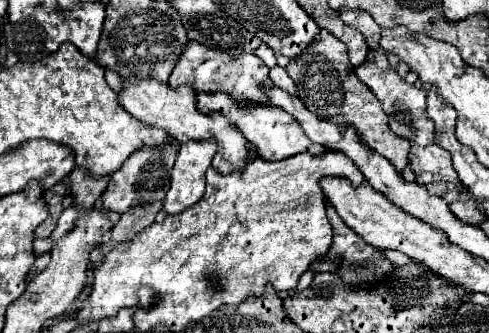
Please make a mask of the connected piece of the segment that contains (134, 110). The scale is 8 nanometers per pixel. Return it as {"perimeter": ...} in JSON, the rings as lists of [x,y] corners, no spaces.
{"perimeter":[[[131,76],[123,82],[123,90],[117,94],[119,104],[131,112],[135,118],[139,118],[145,124],[159,126],[167,130],[169,136],[177,138],[179,142],[187,140],[215,140],[217,142],[217,154],[213,158],[213,168],[219,172],[231,172],[241,170],[247,160],[257,158],[257,154],[247,150],[247,140],[237,132],[237,128],[225,118],[225,116],[203,116],[197,110],[195,104],[195,92],[189,84],[181,84],[179,88],[171,88],[169,84],[159,84],[159,80],[143,80],[137,76]]]}

